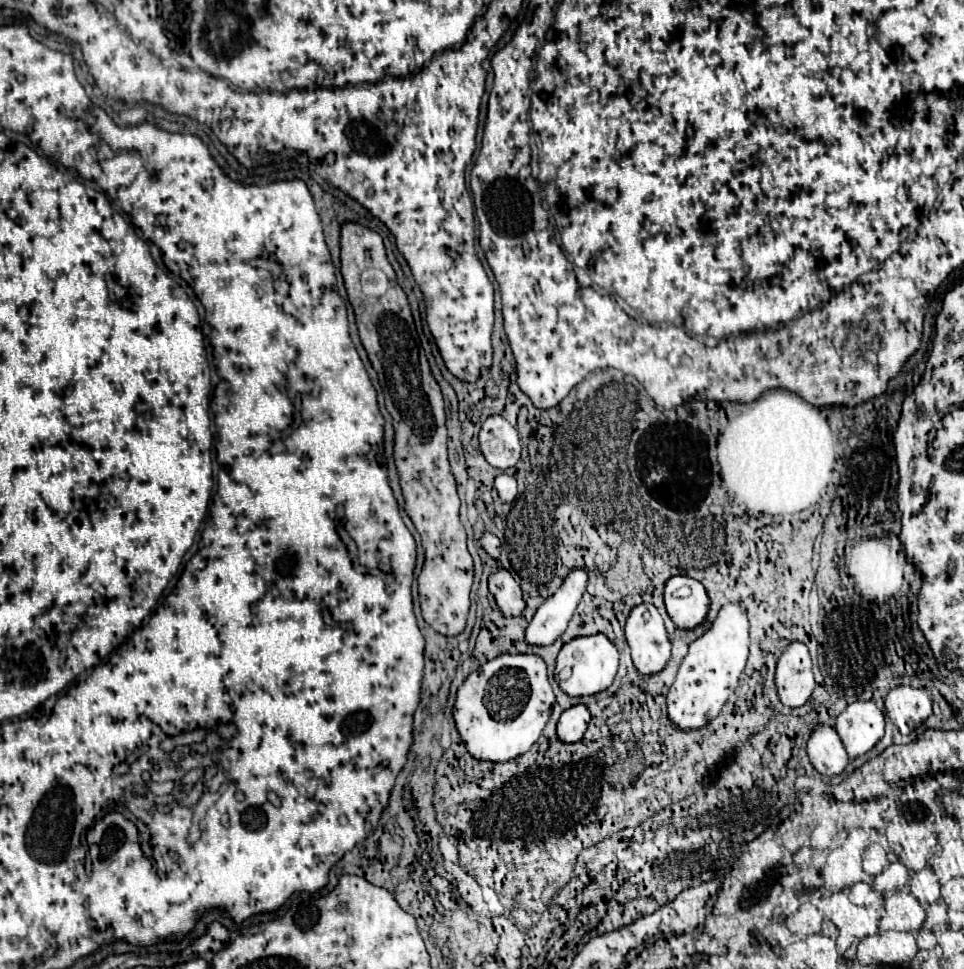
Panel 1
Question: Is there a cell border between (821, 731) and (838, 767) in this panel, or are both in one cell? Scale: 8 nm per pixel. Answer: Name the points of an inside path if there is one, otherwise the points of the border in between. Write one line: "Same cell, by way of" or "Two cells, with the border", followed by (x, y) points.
Same cell, by way of (831, 749)

